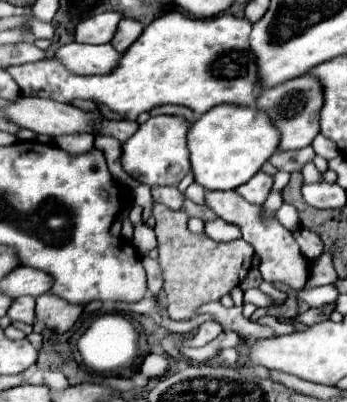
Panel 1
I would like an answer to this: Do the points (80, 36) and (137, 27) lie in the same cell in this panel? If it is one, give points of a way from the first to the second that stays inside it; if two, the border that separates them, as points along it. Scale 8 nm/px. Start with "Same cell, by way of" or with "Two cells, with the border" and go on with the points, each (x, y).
Two cells, with the border (111, 43), (113, 41), (114, 35), (116, 34), (117, 28), (121, 23), (121, 20), (125, 16)

